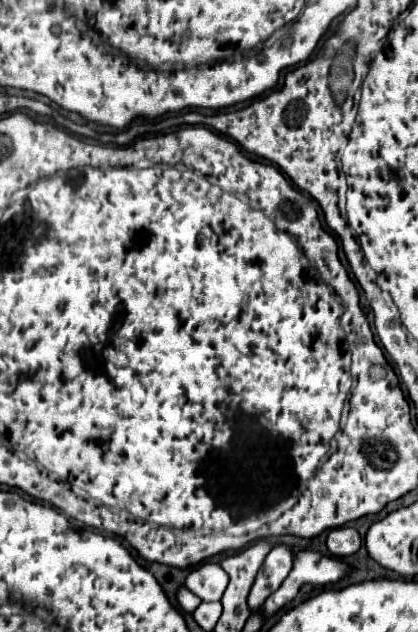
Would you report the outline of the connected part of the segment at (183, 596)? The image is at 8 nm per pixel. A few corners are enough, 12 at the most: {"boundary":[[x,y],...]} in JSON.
{"boundary":[[185,586],[176,598],[181,609],[192,613],[202,602]]}

